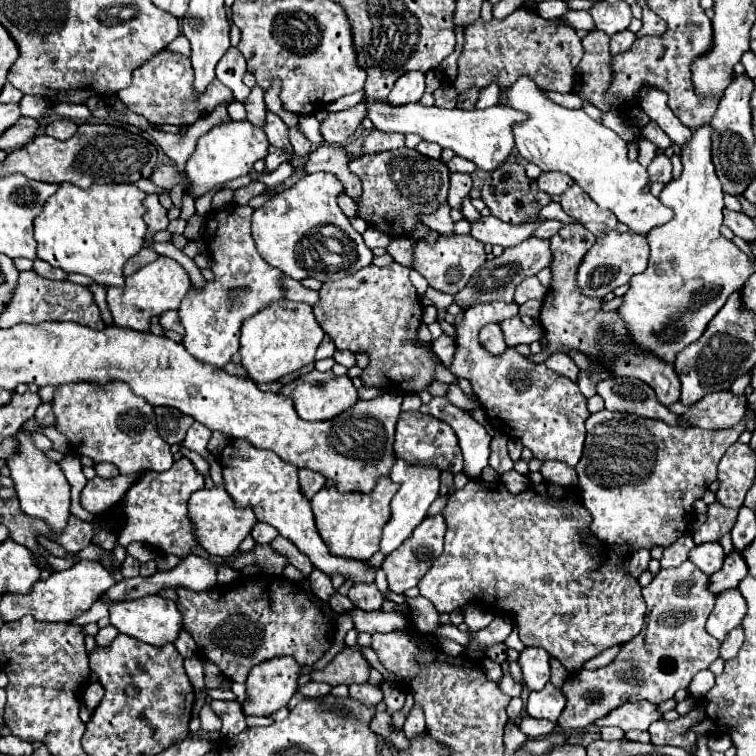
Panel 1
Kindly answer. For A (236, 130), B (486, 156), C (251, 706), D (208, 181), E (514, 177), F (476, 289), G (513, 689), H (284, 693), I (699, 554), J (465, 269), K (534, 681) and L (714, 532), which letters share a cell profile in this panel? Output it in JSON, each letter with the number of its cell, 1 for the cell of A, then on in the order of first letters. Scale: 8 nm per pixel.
{"A":1,"B":2,"C":3,"D":1,"E":4,"F":5,"G":6,"H":3,"I":7,"J":8,"K":9,"L":10}

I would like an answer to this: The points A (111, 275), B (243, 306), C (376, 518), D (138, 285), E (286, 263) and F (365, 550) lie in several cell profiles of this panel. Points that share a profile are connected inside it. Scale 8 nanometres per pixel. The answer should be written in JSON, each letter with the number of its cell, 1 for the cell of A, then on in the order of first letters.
{"A":1,"B":2,"C":3,"D":4,"E":5,"F":3}

